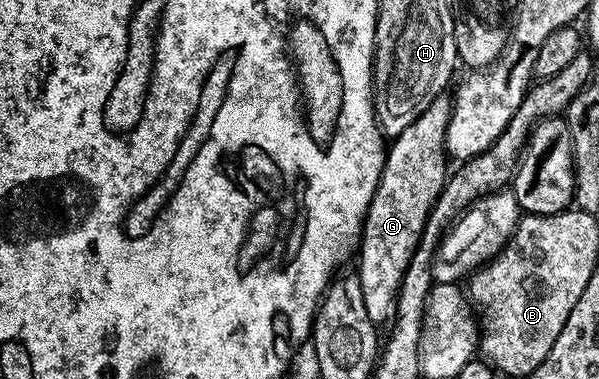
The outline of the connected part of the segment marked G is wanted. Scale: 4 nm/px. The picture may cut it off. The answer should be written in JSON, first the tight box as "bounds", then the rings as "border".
{"bounds":[358,95,452,326],"border":[[[442,95],[430,102],[430,106],[422,110],[422,114],[418,114],[418,118],[414,118],[414,122],[410,122],[402,134],[394,137],[384,157],[384,169],[368,213],[364,215],[358,245],[362,302],[366,302],[366,314],[370,314],[372,323],[377,326],[383,325],[383,320],[387,321],[393,315],[400,282],[449,175],[450,168],[444,165],[444,136],[451,117],[452,100]]]}

